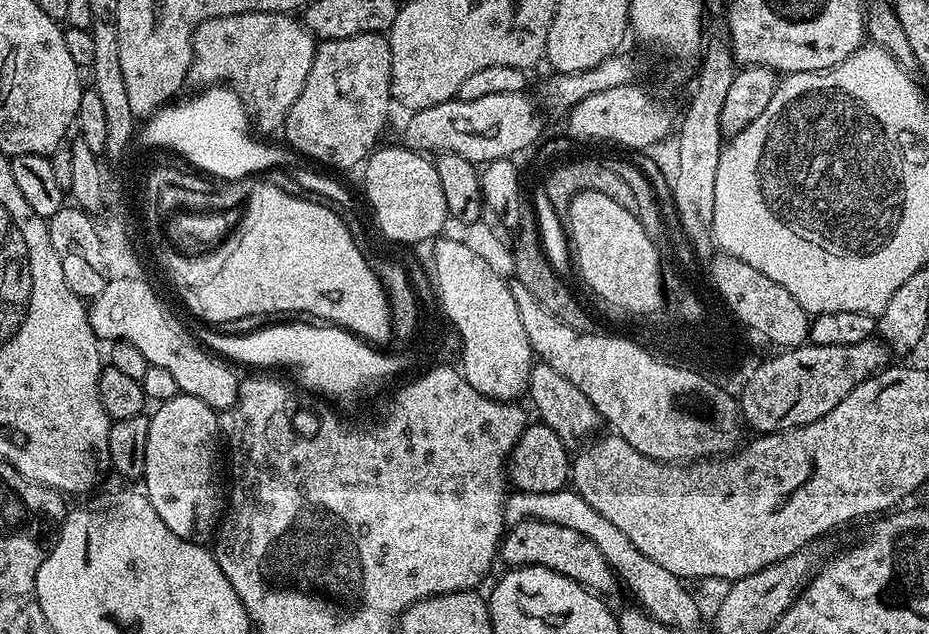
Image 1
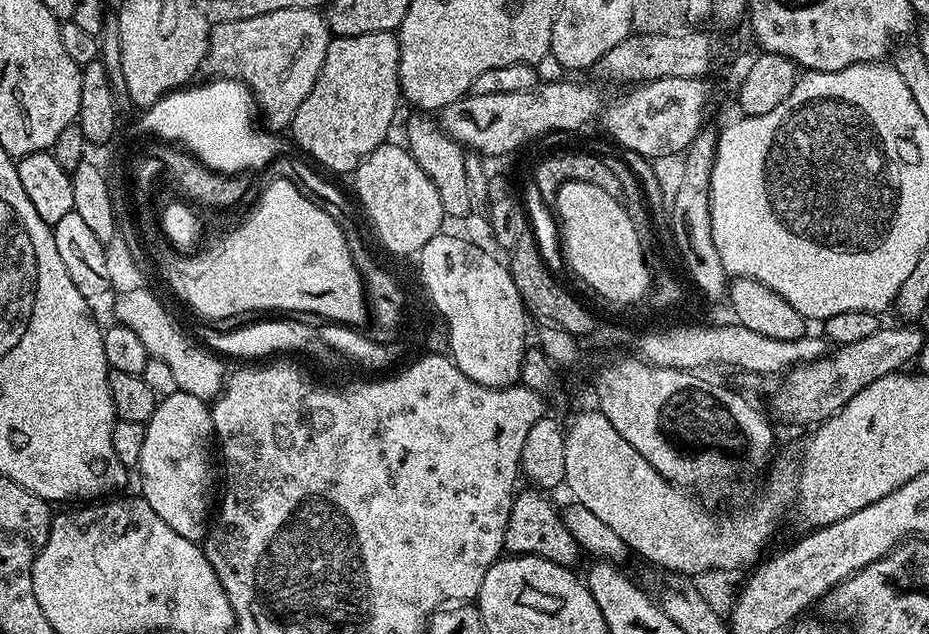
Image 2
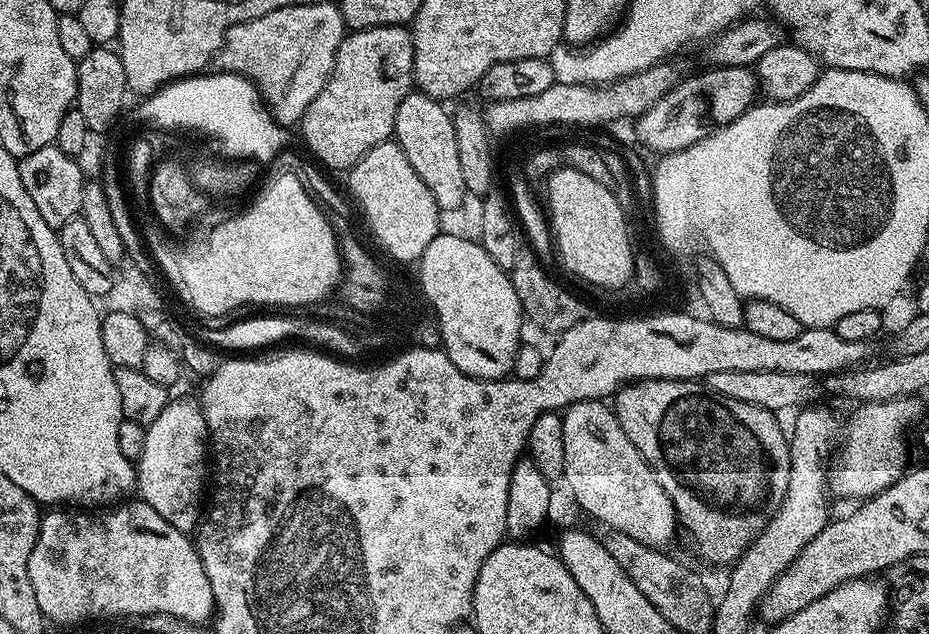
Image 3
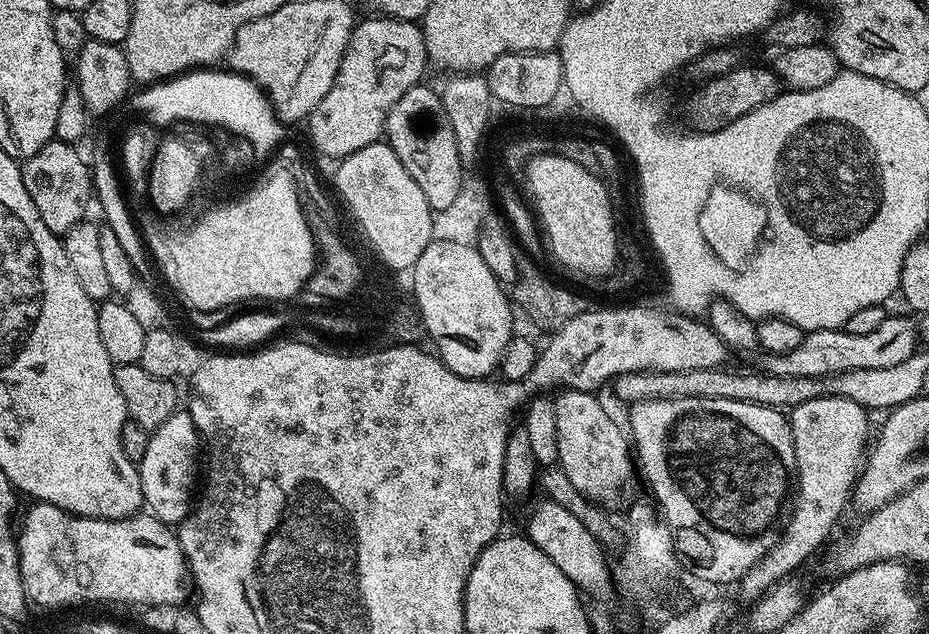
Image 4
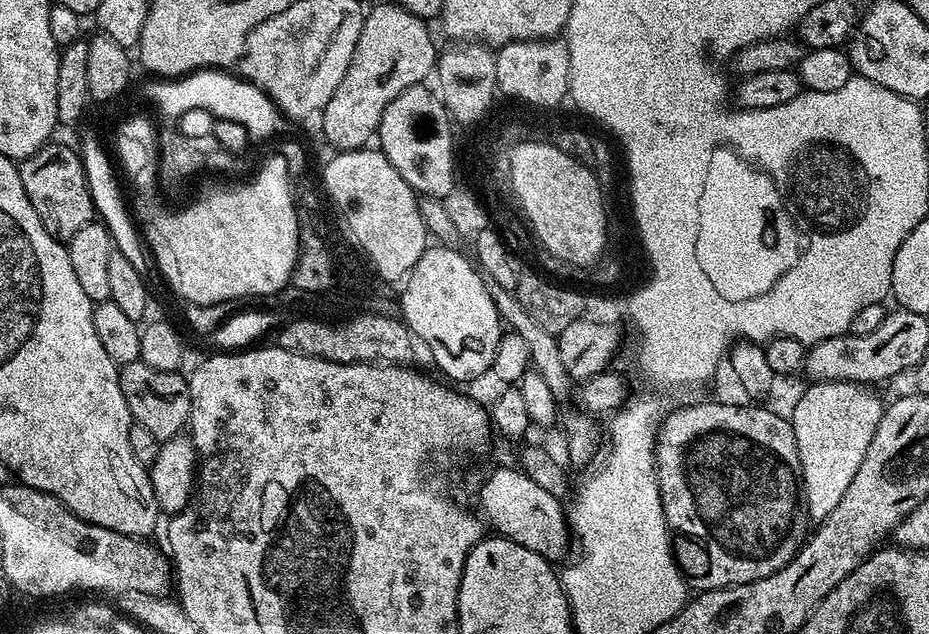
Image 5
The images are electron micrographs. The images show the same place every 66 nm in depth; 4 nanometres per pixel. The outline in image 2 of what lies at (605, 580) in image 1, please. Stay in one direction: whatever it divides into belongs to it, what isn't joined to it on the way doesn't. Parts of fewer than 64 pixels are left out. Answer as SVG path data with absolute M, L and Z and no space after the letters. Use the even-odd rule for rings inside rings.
M528 486L517 491L512 498L512 509L506 522L504 535L504 552L514 556L537 556L550 562L560 564L564 568L572 568L582 557L580 544L564 525L564 517L559 511L552 509L543 491Z

